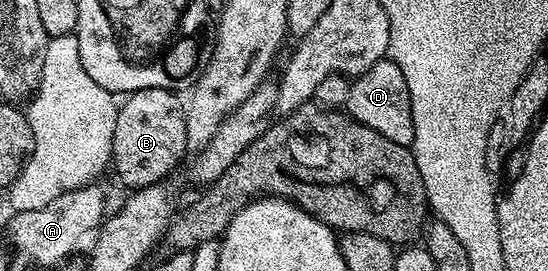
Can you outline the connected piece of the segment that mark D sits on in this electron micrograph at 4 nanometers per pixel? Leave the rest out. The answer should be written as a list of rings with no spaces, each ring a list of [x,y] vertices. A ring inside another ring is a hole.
[[[387,57],[379,59],[366,73],[355,76],[351,80],[352,88],[348,98],[347,114],[357,119],[366,129],[374,129],[386,141],[394,141],[394,145],[411,147],[414,141],[414,117],[410,89],[406,89],[406,77],[402,77],[402,69],[394,65]]]

